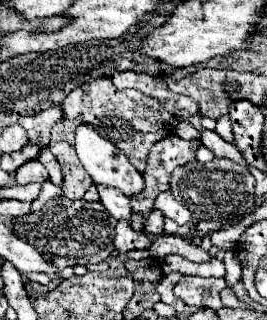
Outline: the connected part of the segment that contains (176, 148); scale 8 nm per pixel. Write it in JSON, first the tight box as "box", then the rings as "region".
{"box":[131,134,201,220],"region":[[[167,134],[159,142],[151,146],[147,156],[147,168],[143,172],[145,188],[137,196],[131,198],[131,206],[145,220],[153,210],[153,202],[161,192],[171,190],[169,180],[175,168],[185,166],[195,160],[195,150],[201,146],[199,140],[183,140],[175,134]]]}

